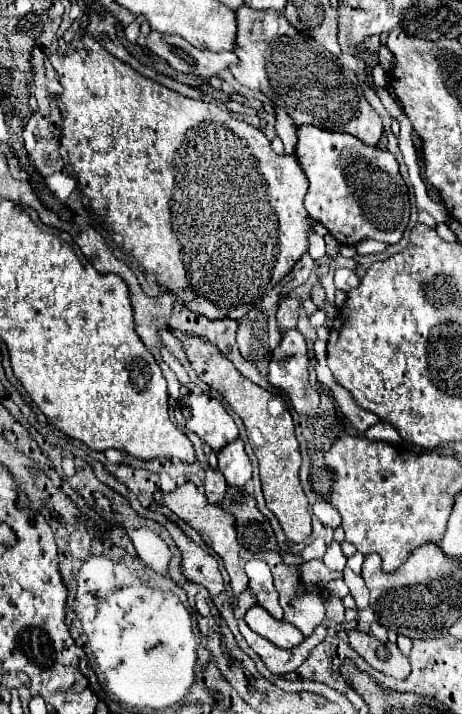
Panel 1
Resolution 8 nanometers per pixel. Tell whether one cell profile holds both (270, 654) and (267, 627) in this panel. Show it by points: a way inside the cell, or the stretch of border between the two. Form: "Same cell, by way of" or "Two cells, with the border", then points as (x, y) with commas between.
Two cells, with the border (244, 619), (251, 630), (254, 630), (279, 648), (295, 648), (306, 637)

